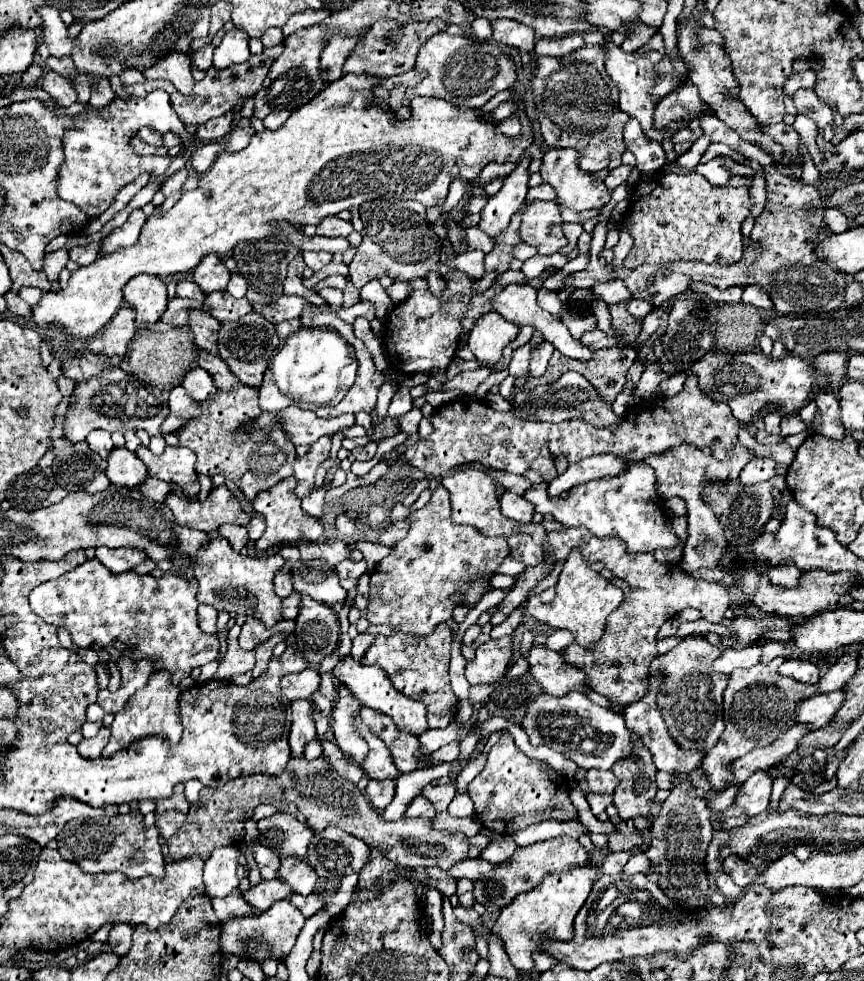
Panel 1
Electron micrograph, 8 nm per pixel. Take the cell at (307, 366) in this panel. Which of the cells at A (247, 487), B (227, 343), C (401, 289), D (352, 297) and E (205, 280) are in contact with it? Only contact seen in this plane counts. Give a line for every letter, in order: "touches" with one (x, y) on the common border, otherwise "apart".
A: touches (258, 400)
B: touches (273, 354)
C: apart
D: apart
E: apart

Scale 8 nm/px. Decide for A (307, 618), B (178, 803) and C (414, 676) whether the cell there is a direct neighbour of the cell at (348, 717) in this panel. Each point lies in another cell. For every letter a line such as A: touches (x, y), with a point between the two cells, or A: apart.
A: apart
B: apart
C: apart

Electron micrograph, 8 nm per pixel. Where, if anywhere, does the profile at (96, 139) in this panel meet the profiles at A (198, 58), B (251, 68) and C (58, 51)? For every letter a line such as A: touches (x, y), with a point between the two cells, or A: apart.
A: apart
B: touches (169, 101)
C: apart

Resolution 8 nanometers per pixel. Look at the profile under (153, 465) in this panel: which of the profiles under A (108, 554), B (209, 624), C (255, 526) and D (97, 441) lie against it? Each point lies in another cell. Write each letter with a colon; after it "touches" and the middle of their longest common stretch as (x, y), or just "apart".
A: apart
B: apart
C: apart
D: apart

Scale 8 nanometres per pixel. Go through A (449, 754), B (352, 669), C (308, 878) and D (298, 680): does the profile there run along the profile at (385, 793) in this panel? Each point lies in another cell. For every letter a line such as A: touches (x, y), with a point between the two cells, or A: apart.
A: apart
B: apart
C: apart
D: apart

